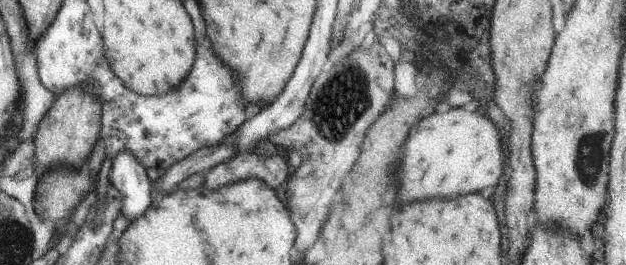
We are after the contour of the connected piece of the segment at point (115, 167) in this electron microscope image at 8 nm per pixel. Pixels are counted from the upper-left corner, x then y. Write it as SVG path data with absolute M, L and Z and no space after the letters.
M128 150L118 152L117 155L111 159L108 178L109 185L114 186L114 189L120 192L122 198L121 213L124 217L131 222L135 217L144 213L144 210L151 202L150 191L152 184L150 180L146 178L145 169Z

